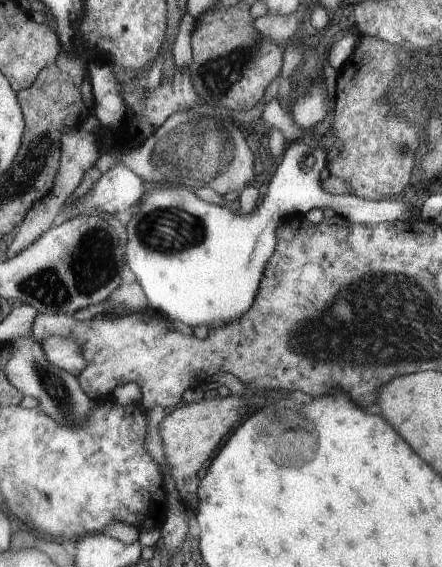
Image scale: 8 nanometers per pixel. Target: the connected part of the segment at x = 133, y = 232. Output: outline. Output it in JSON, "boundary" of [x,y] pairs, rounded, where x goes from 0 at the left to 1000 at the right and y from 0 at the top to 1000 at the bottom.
{"boundary":[[[661,252],[656,259],[647,259],[643,280],[638,280],[638,287],[629,291],[629,298],[624,298],[624,305],[620,305],[620,312],[615,312],[615,317],[611,319],[606,339],[593,351],[593,358],[588,358],[570,376],[561,376],[561,379],[552,379],[552,376],[543,376],[543,372],[525,374],[520,369],[498,360],[466,358],[466,354],[457,354],[441,340],[434,340],[434,337],[428,337],[425,333],[416,333],[416,330],[385,330],[385,333],[344,330],[339,337],[330,337],[330,351],[321,351],[321,358],[312,358],[312,365],[305,367],[303,384],[294,386],[294,393],[290,393],[290,400],[285,400],[285,411],[290,422],[294,422],[294,430],[285,436],[285,439],[290,439],[290,443],[285,443],[285,457],[294,467],[294,476],[308,487],[308,499],[321,506],[321,513],[326,513],[326,520],[330,527],[335,527],[337,549],[353,550],[357,556],[362,556],[362,552],[367,552],[367,556],[380,556],[385,563],[407,563],[412,570],[421,570],[421,573],[430,573],[430,577],[475,573],[475,570],[498,566],[498,563],[502,563],[502,566],[529,566],[529,563],[538,563],[552,549],[561,549],[561,541],[566,541],[566,538],[575,534],[575,527],[579,527],[579,513],[584,513],[584,499],[588,499],[588,492],[593,492],[597,471],[609,467],[611,457],[618,455],[620,443],[627,441],[629,400],[638,400],[638,393],[665,386],[670,379],[692,379],[710,367],[724,367],[729,370],[735,365],[747,367],[760,376],[767,388],[781,388],[790,393],[805,395],[889,393],[891,390],[934,390],[939,386],[950,386],[937,384],[937,379],[928,376],[928,369],[937,365],[914,358],[905,347],[864,353],[828,353],[799,346],[792,340],[781,344],[753,344],[738,339],[726,330],[724,307],[747,287],[740,282],[742,268],[735,256],[729,256],[729,252],[715,252],[715,256],[715,259],[692,259],[692,256],[683,256],[683,252]]]}

